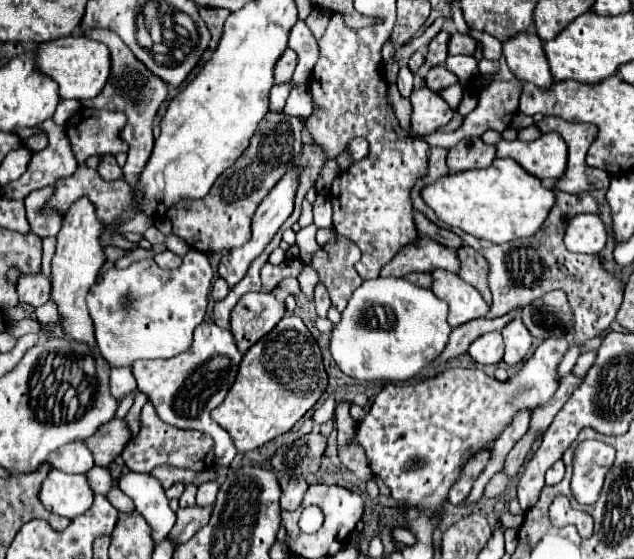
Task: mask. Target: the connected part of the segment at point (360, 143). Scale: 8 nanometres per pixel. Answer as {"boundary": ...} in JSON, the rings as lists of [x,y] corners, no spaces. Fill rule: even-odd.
{"boundary":[[[353,138],[353,140],[347,144],[347,154],[351,156],[353,162],[363,160],[363,158],[369,154],[369,142],[367,142],[365,138]]]}

